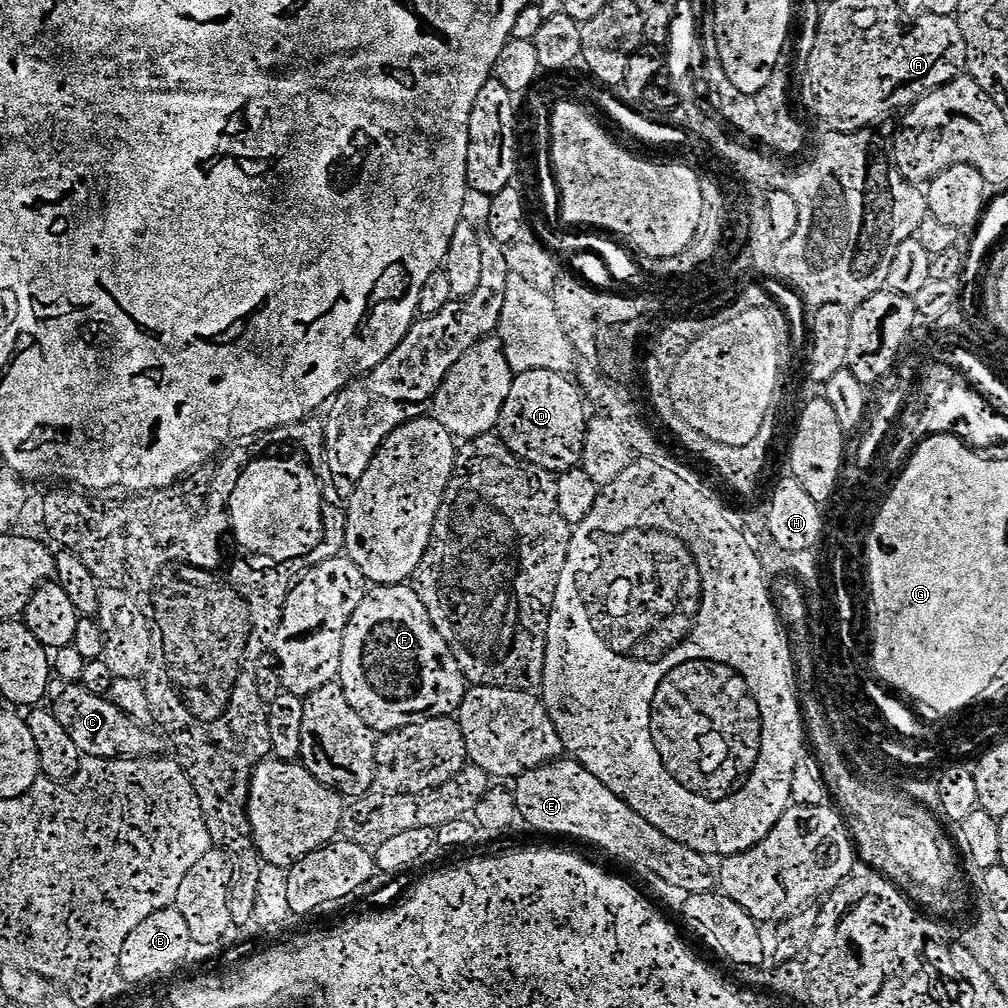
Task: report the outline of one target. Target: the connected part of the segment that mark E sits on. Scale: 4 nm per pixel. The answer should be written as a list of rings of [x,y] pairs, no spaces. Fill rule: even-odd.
[[[561,758],[552,761],[551,764],[543,764],[529,772],[524,772],[515,777],[514,793],[517,800],[519,819],[536,832],[549,832],[552,836],[573,836],[576,840],[585,840],[588,844],[597,844],[604,852],[625,860],[632,868],[640,872],[649,872],[657,876],[664,884],[677,888],[680,894],[691,894],[694,892],[710,892],[714,888],[714,868],[710,865],[709,857],[703,856],[700,852],[690,850],[690,846],[682,846],[682,842],[674,842],[662,834],[646,818],[639,816],[635,810],[628,805],[618,794],[614,794],[594,774],[590,774],[582,767],[577,760]]]

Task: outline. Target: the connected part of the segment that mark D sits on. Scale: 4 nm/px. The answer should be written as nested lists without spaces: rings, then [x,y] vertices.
[[[550,369],[530,370],[526,373],[515,373],[512,377],[510,394],[502,406],[498,435],[504,444],[515,456],[520,456],[539,468],[559,474],[569,472],[572,468],[581,467],[584,459],[584,438],[588,435],[590,416],[584,413],[586,397],[579,384],[573,382],[562,372]]]

